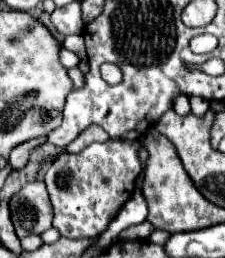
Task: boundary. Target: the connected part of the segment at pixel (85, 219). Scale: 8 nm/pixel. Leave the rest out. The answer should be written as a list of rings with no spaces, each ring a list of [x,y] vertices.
[[[110,139],[106,143],[92,143],[80,153],[62,151],[56,155],[46,171],[44,183],[54,207],[52,227],[62,237],[94,239],[108,227],[136,189],[136,177],[142,171],[138,147],[140,141]]]

